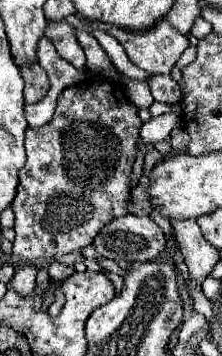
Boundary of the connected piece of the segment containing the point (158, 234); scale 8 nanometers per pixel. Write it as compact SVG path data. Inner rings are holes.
M122 216L122 218L114 218L110 224L106 224L98 236L92 242L92 248L96 248L96 252L102 258L110 258L114 262L146 262L146 260L154 260L158 258L164 250L166 250L166 240L162 230L154 224L154 220L150 216Z

